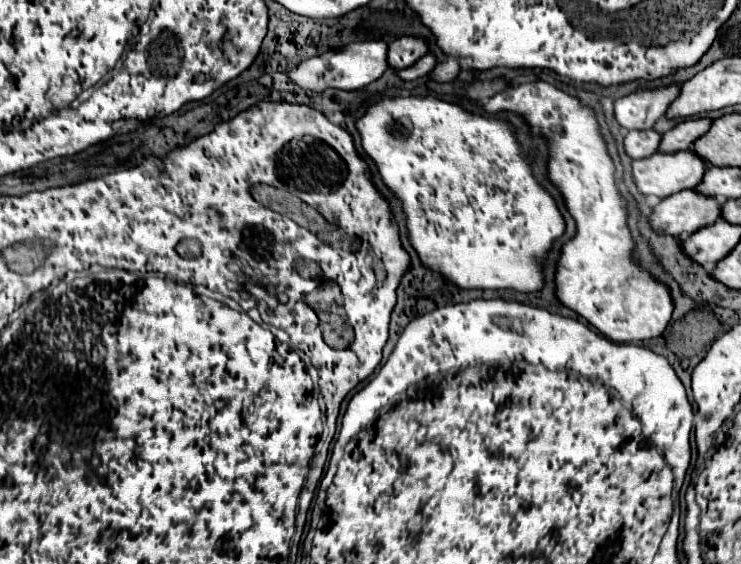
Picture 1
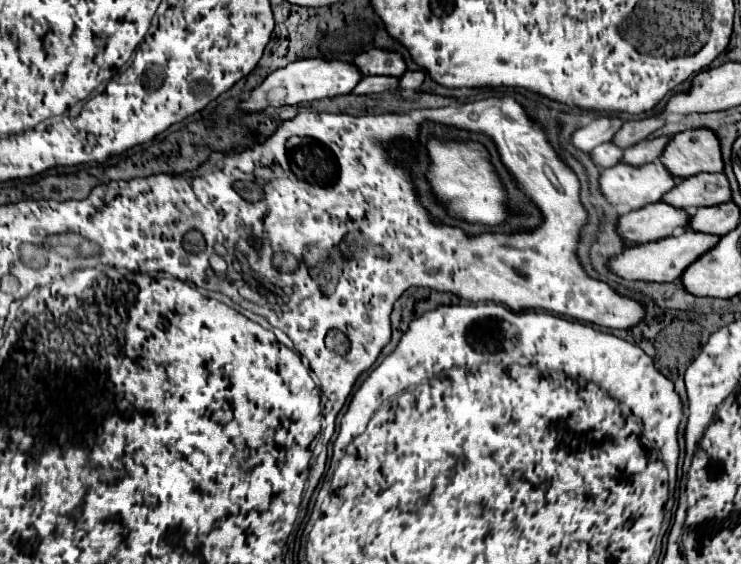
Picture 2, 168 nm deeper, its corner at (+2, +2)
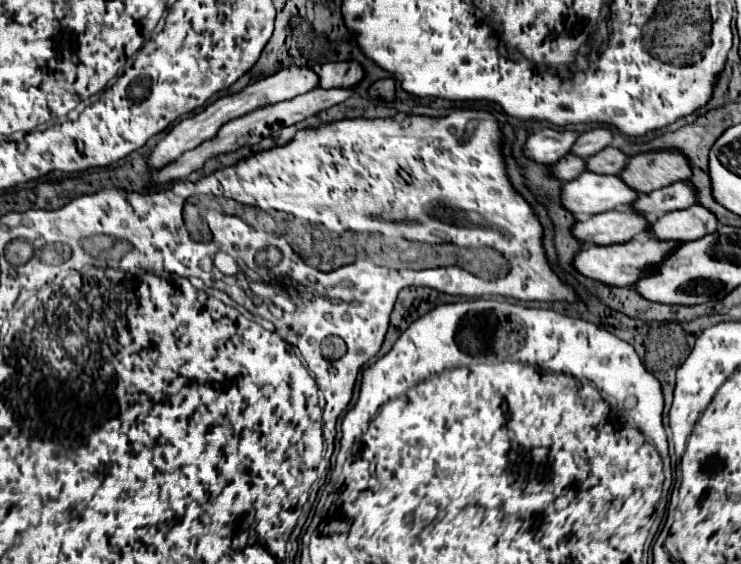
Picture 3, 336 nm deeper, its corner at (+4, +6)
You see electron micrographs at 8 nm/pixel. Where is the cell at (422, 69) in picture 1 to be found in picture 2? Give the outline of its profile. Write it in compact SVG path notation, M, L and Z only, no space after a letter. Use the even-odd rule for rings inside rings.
M366 76L362 78L362 82L358 82L358 86L352 90L352 94L372 94L372 92L386 92L396 88L398 78L390 78L390 76Z

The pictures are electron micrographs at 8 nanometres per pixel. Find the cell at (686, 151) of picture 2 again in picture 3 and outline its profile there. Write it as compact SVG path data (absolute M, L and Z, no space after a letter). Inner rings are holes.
M650 150L646 154L636 154L622 170L622 180L642 194L686 178L690 178L690 166L678 150Z

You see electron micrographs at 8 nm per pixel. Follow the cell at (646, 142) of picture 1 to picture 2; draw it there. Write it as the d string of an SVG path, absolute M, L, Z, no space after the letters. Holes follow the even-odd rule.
M606 142L606 144L596 146L590 152L590 160L600 168L608 168L608 166L614 166L620 162L620 154L622 154L622 150L618 146L612 146L610 142Z

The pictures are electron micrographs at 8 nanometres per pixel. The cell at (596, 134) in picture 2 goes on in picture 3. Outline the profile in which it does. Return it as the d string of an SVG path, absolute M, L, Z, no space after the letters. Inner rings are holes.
M546 128L542 132L534 132L528 136L524 154L536 162L554 164L572 150L578 136L580 136L580 132L576 132L576 130L558 132L558 130Z

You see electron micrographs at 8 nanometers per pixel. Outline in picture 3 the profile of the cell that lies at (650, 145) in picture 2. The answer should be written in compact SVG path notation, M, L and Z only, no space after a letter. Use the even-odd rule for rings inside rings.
M608 146L600 150L600 154L590 156L586 168L600 174L620 174L626 168L626 164L628 164L628 156L622 154L622 150Z

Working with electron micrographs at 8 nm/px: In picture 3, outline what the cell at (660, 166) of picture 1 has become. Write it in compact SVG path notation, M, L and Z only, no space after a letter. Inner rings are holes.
M590 170L582 172L576 180L566 182L562 188L562 204L574 212L578 219L592 214L630 208L638 200L638 192L620 176L614 174L592 174Z

